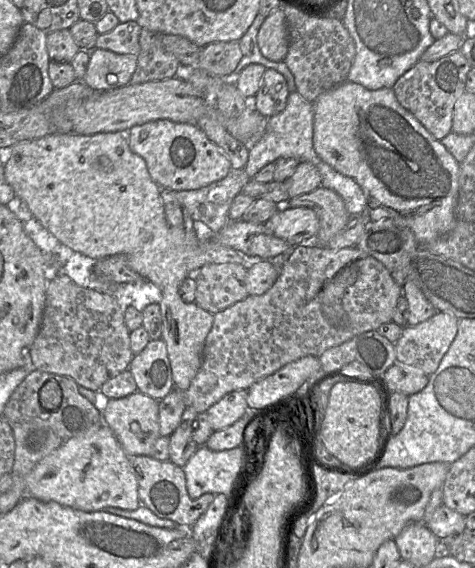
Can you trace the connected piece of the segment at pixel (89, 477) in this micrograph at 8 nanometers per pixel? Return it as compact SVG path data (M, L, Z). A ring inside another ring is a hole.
M103 423L97 428L65 440L60 447L39 461L26 477L27 497L41 501L55 501L85 512L100 511L107 507L135 510L141 503L136 475L130 459L113 431Z

